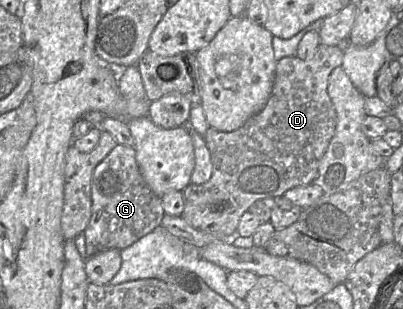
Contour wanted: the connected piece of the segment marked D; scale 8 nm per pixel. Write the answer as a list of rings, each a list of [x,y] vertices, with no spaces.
[[[320,44],[310,60],[297,56],[284,57],[276,63],[273,88],[264,108],[237,130],[221,132],[208,127],[204,140],[210,151],[211,178],[200,185],[190,183],[184,190],[183,219],[193,228],[212,233],[221,239],[236,235],[241,216],[257,200],[282,196],[287,190],[309,185],[318,176],[318,164],[334,136],[337,114],[328,95],[331,72],[341,66],[342,45]]]

